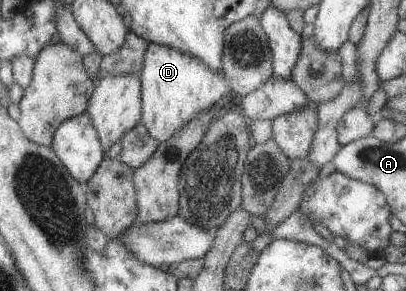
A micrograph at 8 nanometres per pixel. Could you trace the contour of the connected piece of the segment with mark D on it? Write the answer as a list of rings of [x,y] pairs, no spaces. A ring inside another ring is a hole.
[[[148,42],[147,44],[146,50],[144,51],[144,62],[139,74],[141,76],[140,98],[142,101],[140,122],[147,128],[148,134],[153,137],[153,139],[156,139],[158,143],[167,141],[167,139],[169,139],[169,137],[171,137],[188,119],[191,119],[196,113],[199,113],[200,111],[209,110],[213,103],[215,103],[218,99],[221,99],[223,95],[227,95],[227,93],[229,93],[229,91],[231,90],[229,87],[228,79],[224,76],[222,70],[213,71],[203,62],[200,62],[199,59],[193,57],[192,55],[189,55],[188,53],[153,42]]]

